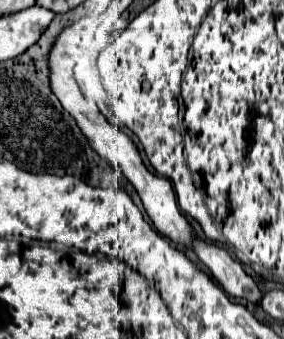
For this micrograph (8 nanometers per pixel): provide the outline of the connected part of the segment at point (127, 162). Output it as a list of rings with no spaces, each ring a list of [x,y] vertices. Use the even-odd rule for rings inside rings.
[[[75,21],[75,23],[67,25],[67,27],[59,33],[59,37],[53,41],[53,45],[51,45],[51,49],[49,49],[49,55],[47,55],[47,63],[49,63],[49,87],[51,87],[51,91],[57,95],[57,99],[59,99],[61,105],[65,107],[65,111],[69,111],[69,115],[75,117],[79,129],[81,129],[81,131],[85,133],[85,137],[89,139],[93,151],[95,151],[99,157],[109,159],[109,161],[111,161],[117,169],[121,169],[123,175],[133,183],[133,187],[137,189],[137,193],[139,193],[139,197],[141,197],[141,201],[143,201],[143,207],[145,207],[149,219],[153,221],[153,225],[157,227],[157,231],[163,233],[163,235],[167,235],[167,237],[173,239],[175,243],[191,245],[193,229],[191,229],[191,225],[187,223],[185,215],[181,215],[181,211],[179,211],[179,207],[177,207],[175,193],[173,193],[173,187],[171,187],[169,179],[157,177],[157,175],[153,175],[153,173],[145,167],[145,163],[143,163],[143,159],[141,159],[141,153],[139,153],[137,145],[133,143],[133,139],[131,139],[129,135],[125,135],[123,131],[119,131],[105,115],[101,115],[101,113],[97,113],[97,111],[93,109],[93,105],[85,99],[85,95],[81,93],[81,89],[79,89],[79,85],[77,85],[75,77],[73,77],[73,67],[75,67],[75,61],[77,61],[77,57],[79,57],[79,51],[85,51],[85,49],[91,45],[91,41],[95,39],[95,21],[93,21],[93,25],[87,25],[87,27],[91,27],[91,29],[89,29],[89,37],[91,37],[91,39],[85,39],[85,37],[81,39],[81,37],[79,37],[79,21]]]

